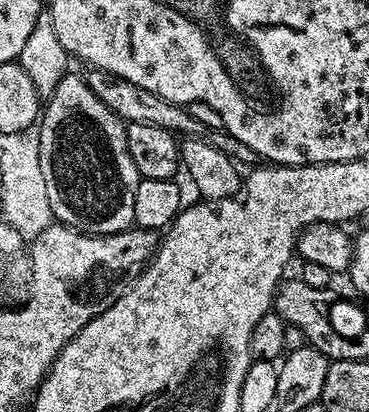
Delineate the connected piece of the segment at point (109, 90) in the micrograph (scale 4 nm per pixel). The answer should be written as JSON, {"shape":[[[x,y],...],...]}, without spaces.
{"shape":[[[90,68],[88,72],[84,74],[84,78],[91,87],[91,91],[95,91],[95,95],[99,95],[99,99],[103,99],[103,103],[109,110],[116,117],[120,117],[122,121],[126,123],[151,123],[151,127],[163,127],[168,133],[211,143],[211,147],[219,147],[219,151],[223,151],[242,166],[253,167],[258,164],[257,153],[251,151],[251,147],[247,147],[247,143],[239,143],[239,139],[226,133],[224,128],[208,129],[203,127],[203,123],[199,123],[199,119],[195,119],[186,106],[176,105],[167,99],[159,99],[159,95],[146,91],[144,87],[135,87],[135,83],[127,83],[127,79],[119,79],[119,75],[111,75],[102,69]]]}

